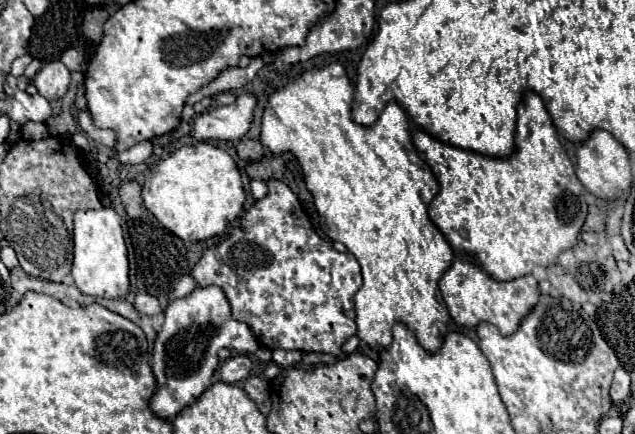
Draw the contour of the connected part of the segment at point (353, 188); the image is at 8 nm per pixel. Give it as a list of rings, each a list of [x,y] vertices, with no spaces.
[[[335,62],[321,70],[305,72],[283,90],[269,96],[269,106],[263,112],[261,144],[273,154],[293,152],[303,168],[305,184],[313,192],[315,210],[321,218],[321,230],[347,246],[355,254],[363,272],[363,286],[355,294],[357,336],[373,350],[387,350],[391,346],[391,328],[401,322],[415,332],[425,352],[439,352],[447,334],[449,312],[439,292],[439,278],[453,264],[453,250],[437,226],[429,220],[427,208],[439,192],[431,168],[419,158],[407,114],[395,104],[387,104],[371,128],[351,122],[353,88],[345,72],[345,64]]]

